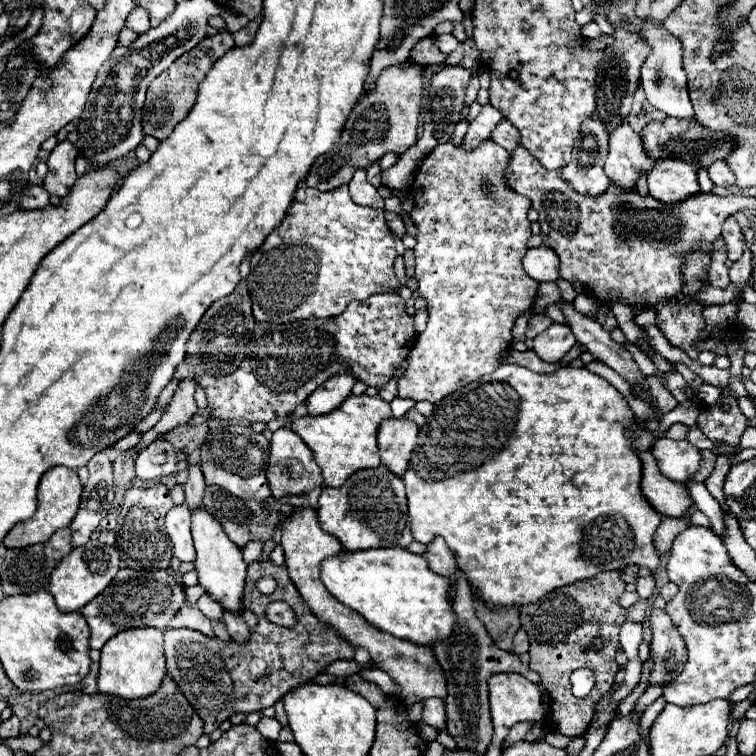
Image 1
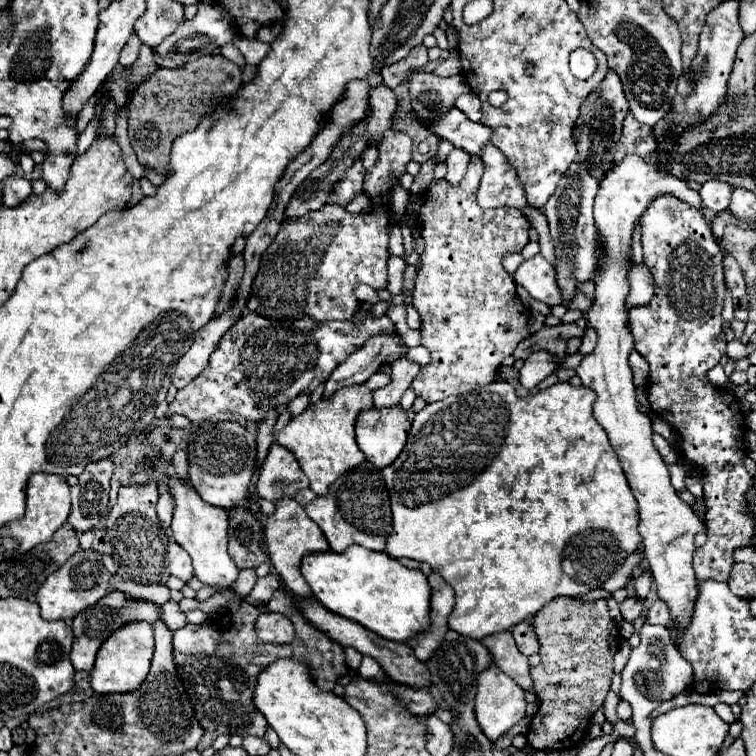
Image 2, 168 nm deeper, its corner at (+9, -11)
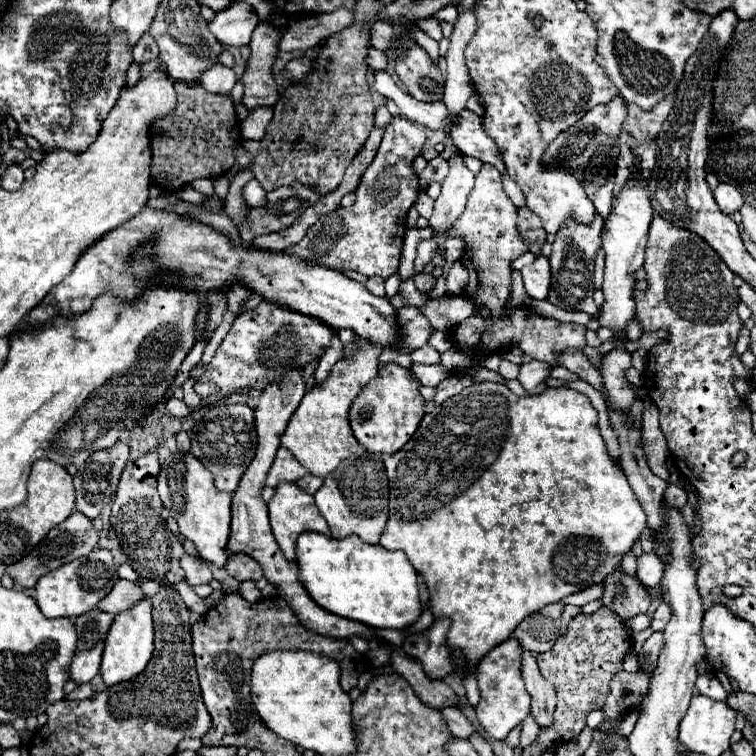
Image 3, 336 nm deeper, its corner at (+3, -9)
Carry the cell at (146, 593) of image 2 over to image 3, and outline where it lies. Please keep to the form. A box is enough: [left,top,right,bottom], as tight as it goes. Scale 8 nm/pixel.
[97,579,147,615]

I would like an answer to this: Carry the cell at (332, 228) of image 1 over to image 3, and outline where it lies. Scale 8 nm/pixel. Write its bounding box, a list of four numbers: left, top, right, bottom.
[283,117,425,279]

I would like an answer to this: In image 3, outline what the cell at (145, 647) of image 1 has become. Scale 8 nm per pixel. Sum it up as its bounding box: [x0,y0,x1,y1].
[101,599,153,685]

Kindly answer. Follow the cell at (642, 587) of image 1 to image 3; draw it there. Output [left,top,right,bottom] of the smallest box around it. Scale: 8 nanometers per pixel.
[637,553,661,587]

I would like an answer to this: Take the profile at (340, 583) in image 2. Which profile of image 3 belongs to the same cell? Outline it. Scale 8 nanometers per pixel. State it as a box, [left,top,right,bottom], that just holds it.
[297,531,421,629]

